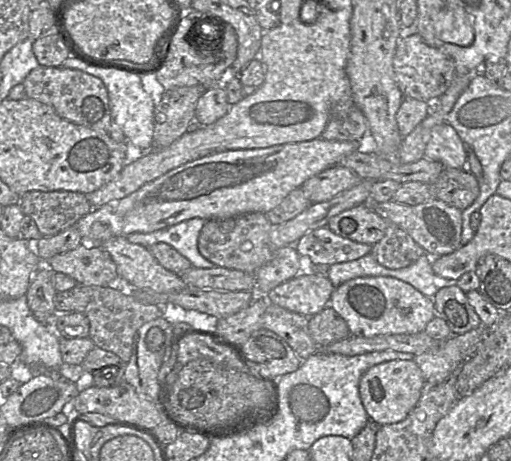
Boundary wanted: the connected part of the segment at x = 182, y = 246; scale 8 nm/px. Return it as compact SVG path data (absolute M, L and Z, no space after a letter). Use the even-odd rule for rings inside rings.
M192 218L171 227L151 233L131 233L127 235L130 243L146 248L157 243L166 243L186 257L195 268L213 268L215 264L205 259L198 250L198 238L206 220Z

